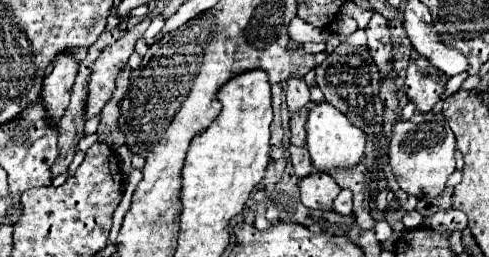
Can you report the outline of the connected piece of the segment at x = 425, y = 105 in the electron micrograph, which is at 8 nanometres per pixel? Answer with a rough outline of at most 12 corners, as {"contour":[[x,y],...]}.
{"contour":[[411,53],[403,91],[419,113],[439,101],[445,81],[421,75]]}

